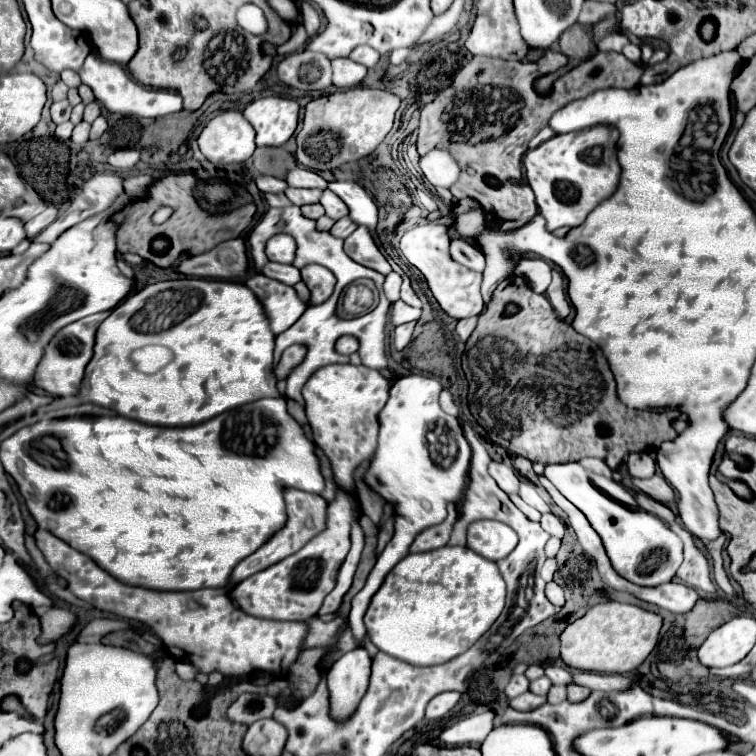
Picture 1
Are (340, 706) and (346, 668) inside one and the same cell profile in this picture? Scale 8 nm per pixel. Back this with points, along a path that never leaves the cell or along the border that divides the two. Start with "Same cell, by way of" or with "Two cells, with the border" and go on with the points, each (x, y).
Same cell, by way of (341, 693)

